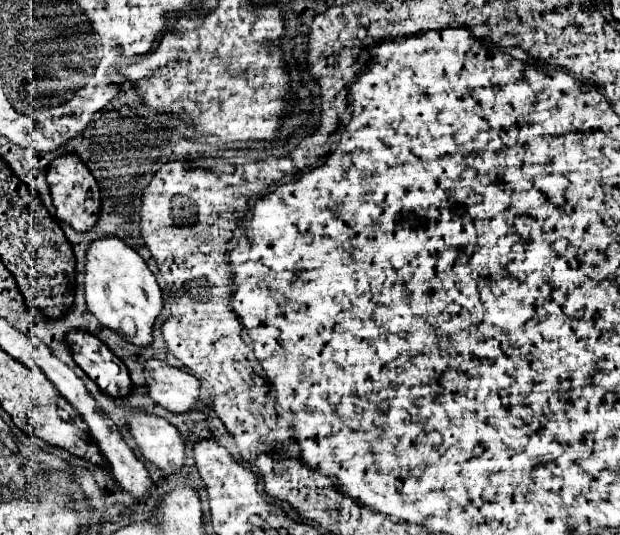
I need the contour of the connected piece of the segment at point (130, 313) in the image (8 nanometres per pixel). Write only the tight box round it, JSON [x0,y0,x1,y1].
[85,236,163,346]

